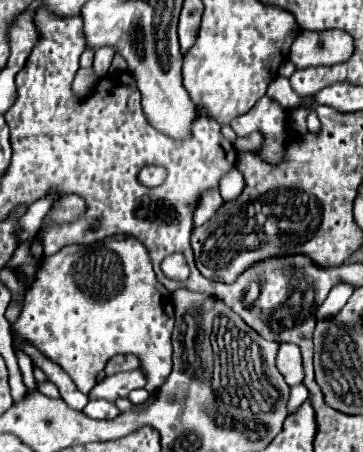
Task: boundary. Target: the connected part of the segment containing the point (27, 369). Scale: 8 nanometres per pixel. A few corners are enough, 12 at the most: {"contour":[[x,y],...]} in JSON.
{"contour":[[31,358],[17,360],[29,392],[35,390]]}

